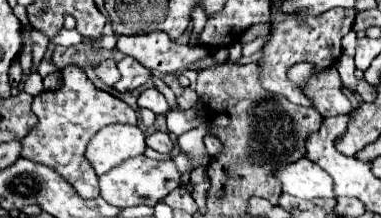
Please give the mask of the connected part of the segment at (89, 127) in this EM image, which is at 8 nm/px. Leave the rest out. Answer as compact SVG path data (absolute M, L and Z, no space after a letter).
M77 65L61 69L61 87L39 93L33 99L31 109L37 115L39 125L21 139L21 157L53 167L67 183L73 183L73 189L83 199L95 199L99 195L99 183L93 167L89 167L89 161L85 159L85 147L89 145L89 139L107 125L137 123L137 111L111 93L97 89Z

